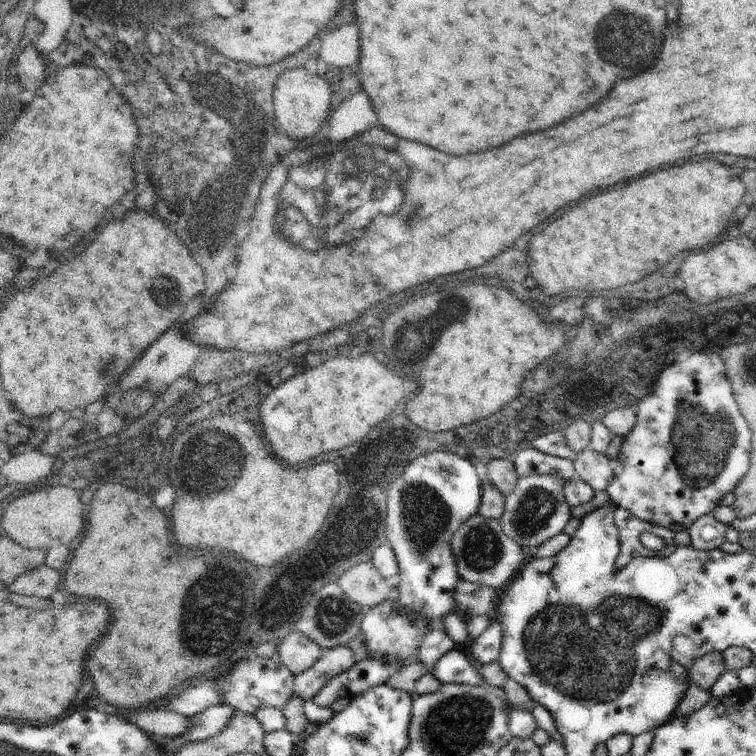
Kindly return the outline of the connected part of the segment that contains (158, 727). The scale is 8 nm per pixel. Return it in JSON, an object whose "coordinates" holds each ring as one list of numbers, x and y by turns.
{"coordinates":[[153,710,153,712,135,712,135,714,127,714,127,720,135,726,139,726,143,732,147,732,149,736,155,738,169,738,175,740,179,736,183,736,185,732,191,730,191,722,193,718,183,716,179,712,171,712,171,710]]}

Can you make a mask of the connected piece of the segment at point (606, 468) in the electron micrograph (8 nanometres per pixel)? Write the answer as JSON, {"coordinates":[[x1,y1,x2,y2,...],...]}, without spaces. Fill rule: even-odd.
{"coordinates":[[585,448,583,452,575,454,573,466,575,478,587,482,595,490,595,494,605,492,605,488,613,480,613,462,605,454,593,452,591,448]]}

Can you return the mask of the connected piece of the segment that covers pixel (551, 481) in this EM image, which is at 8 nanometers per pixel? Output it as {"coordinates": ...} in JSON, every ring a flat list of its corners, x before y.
{"coordinates":[[527,476,519,478,515,490,505,498,505,510,501,520,501,530,519,546,537,548,549,538,563,532,571,520,571,506,567,506,563,496,565,480,559,476]]}

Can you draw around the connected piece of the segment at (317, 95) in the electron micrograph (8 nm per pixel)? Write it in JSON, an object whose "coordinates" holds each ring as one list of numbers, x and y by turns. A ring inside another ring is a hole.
{"coordinates":[[301,68,283,72,277,78,277,84,273,88,273,112,277,124,285,130,289,138,295,140,307,140,309,136,315,136,327,122,329,112,329,98,331,90,329,84,317,76,309,76,309,72,303,72]]}

